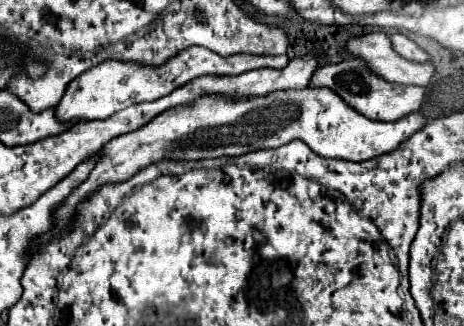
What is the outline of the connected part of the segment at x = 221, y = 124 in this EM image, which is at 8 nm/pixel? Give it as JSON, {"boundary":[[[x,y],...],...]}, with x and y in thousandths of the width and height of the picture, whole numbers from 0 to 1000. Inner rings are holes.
{"boundary":[[[655,267],[655,273],[616,273],[616,279],[591,279],[582,291],[565,291],[565,298],[526,298],[526,304],[500,304],[487,291],[470,291],[470,285],[448,285],[427,298],[418,316],[409,322],[392,322],[392,328],[375,328],[366,340],[353,340],[349,353],[332,359],[332,371],[315,377],[310,390],[302,390],[297,402],[280,402],[280,414],[259,414],[254,426],[241,426],[237,439],[228,439],[228,451],[220,451],[224,482],[211,494],[207,518],[194,531],[194,543],[164,580],[155,586],[155,598],[142,610],[142,623],[116,653],[121,666],[121,690],[108,715],[99,715],[95,727],[86,727],[69,764],[78,770],[86,745],[103,739],[108,727],[116,727],[125,715],[125,702],[138,702],[155,660],[159,660],[159,635],[181,617],[198,586],[207,586],[216,567],[224,561],[254,561],[267,549],[280,549],[289,531],[297,531],[297,518],[349,494],[349,488],[375,488],[375,494],[397,494],[397,488],[444,488],[444,482],[504,482],[504,475],[526,475],[539,463],[556,463],[556,457],[586,457],[586,451],[603,451],[616,445],[634,426],[655,433],[677,469],[685,469],[690,482],[716,482],[716,488],[750,488],[750,494],[789,494],[815,475],[832,475],[845,469],[849,457],[858,457],[875,426],[884,426],[901,396],[909,396],[918,383],[918,359],[905,353],[905,340],[897,347],[879,347],[875,359],[858,365],[858,371],[841,371],[841,377],[815,377],[815,371],[797,371],[789,365],[780,347],[763,340],[754,322],[737,316],[737,304],[728,304],[728,291],[720,291],[720,279],[711,279],[707,267]]]}

